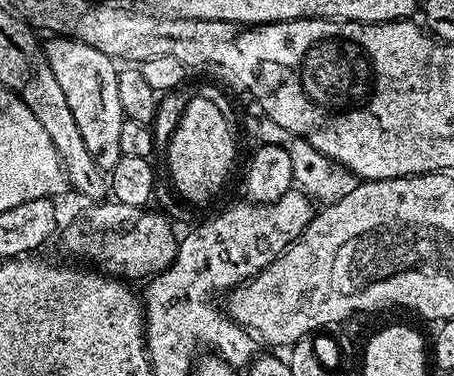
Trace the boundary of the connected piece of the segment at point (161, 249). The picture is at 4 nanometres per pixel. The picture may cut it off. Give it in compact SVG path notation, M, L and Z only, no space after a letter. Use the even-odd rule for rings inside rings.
M100 200L84 210L59 235L68 254L81 258L81 263L121 280L144 278L164 273L176 259L178 234L152 208L131 206L115 200Z

